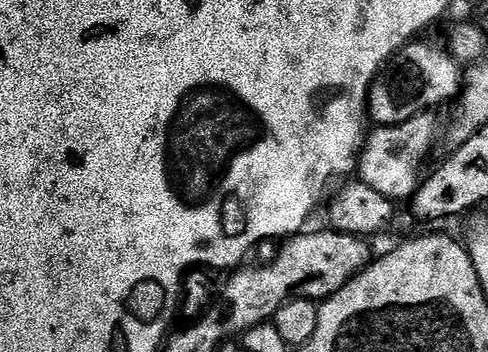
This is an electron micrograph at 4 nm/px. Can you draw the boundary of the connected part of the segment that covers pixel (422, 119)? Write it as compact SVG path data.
M431 112L419 113L414 119L397 125L382 125L365 136L364 148L358 162L359 180L365 181L378 195L386 195L397 203L407 202L416 193L422 180L420 168L432 153L432 144L437 144L438 129Z

